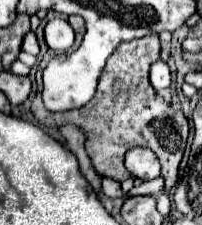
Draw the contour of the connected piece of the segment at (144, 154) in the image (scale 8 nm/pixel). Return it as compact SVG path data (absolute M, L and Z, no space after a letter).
M133 147L131 151L127 151L127 155L125 155L125 167L131 171L133 177L139 177L143 181L157 179L159 173L161 173L159 159L147 147Z

